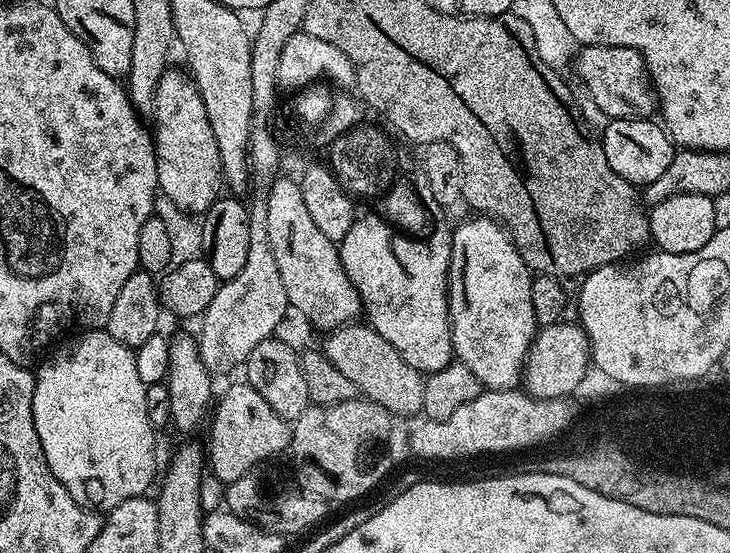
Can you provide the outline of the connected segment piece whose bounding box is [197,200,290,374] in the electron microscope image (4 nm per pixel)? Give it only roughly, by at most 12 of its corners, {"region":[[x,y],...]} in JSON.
{"region":[[252,200],[245,265],[221,283],[197,344],[239,369],[290,308],[268,204]]}

